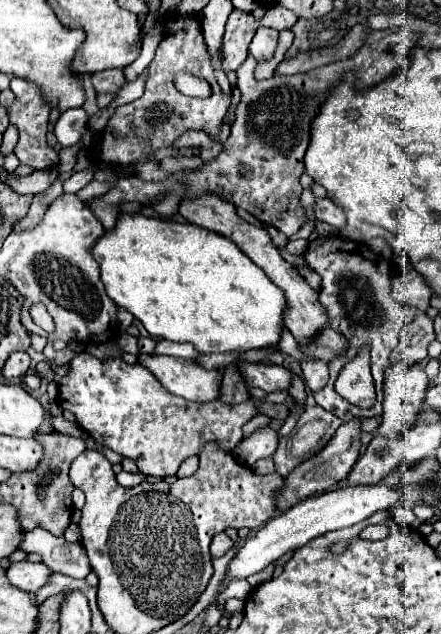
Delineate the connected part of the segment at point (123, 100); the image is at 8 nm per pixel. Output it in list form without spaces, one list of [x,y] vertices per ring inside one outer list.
[[[145,70],[135,82],[129,82],[127,86],[123,86],[123,88],[119,90],[117,98],[109,104],[109,108],[115,110],[115,108],[121,106],[121,104],[127,104],[127,102],[133,102],[133,100],[141,98],[141,94],[143,94],[143,86],[145,86],[145,78],[147,78],[147,70]]]

